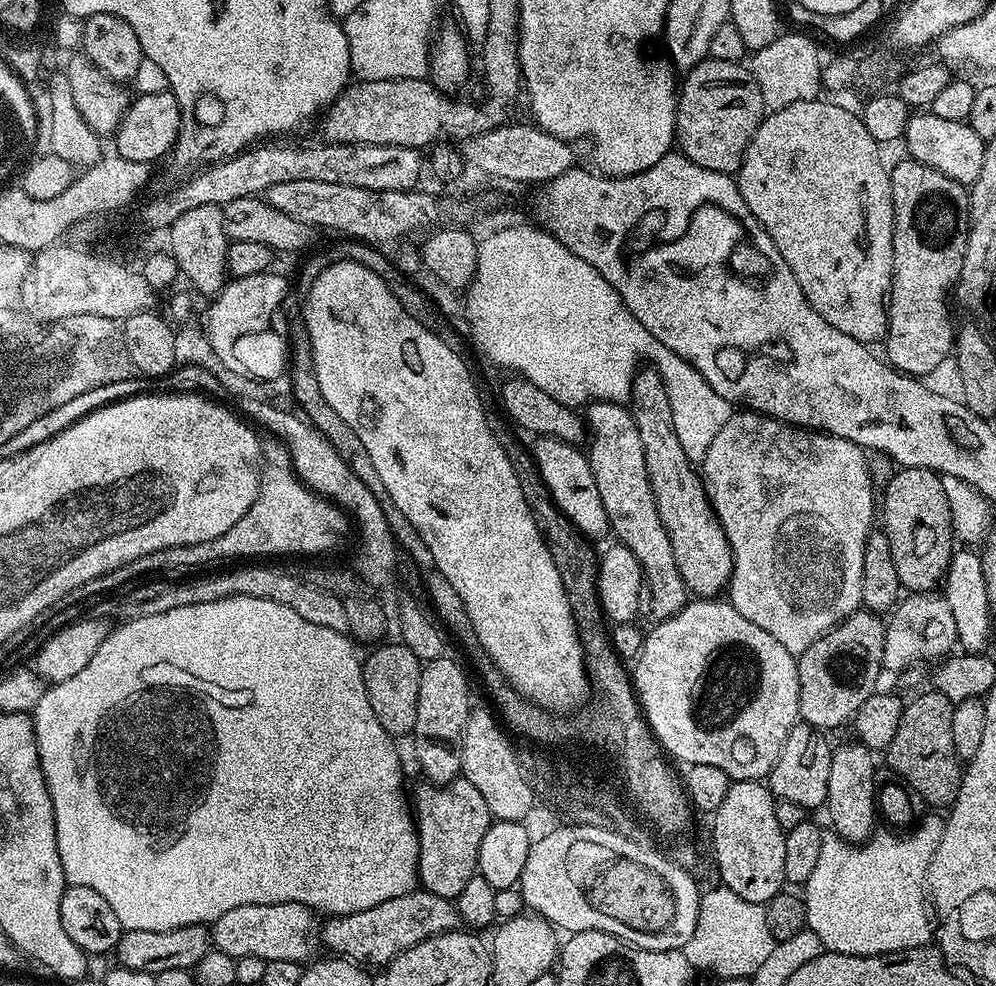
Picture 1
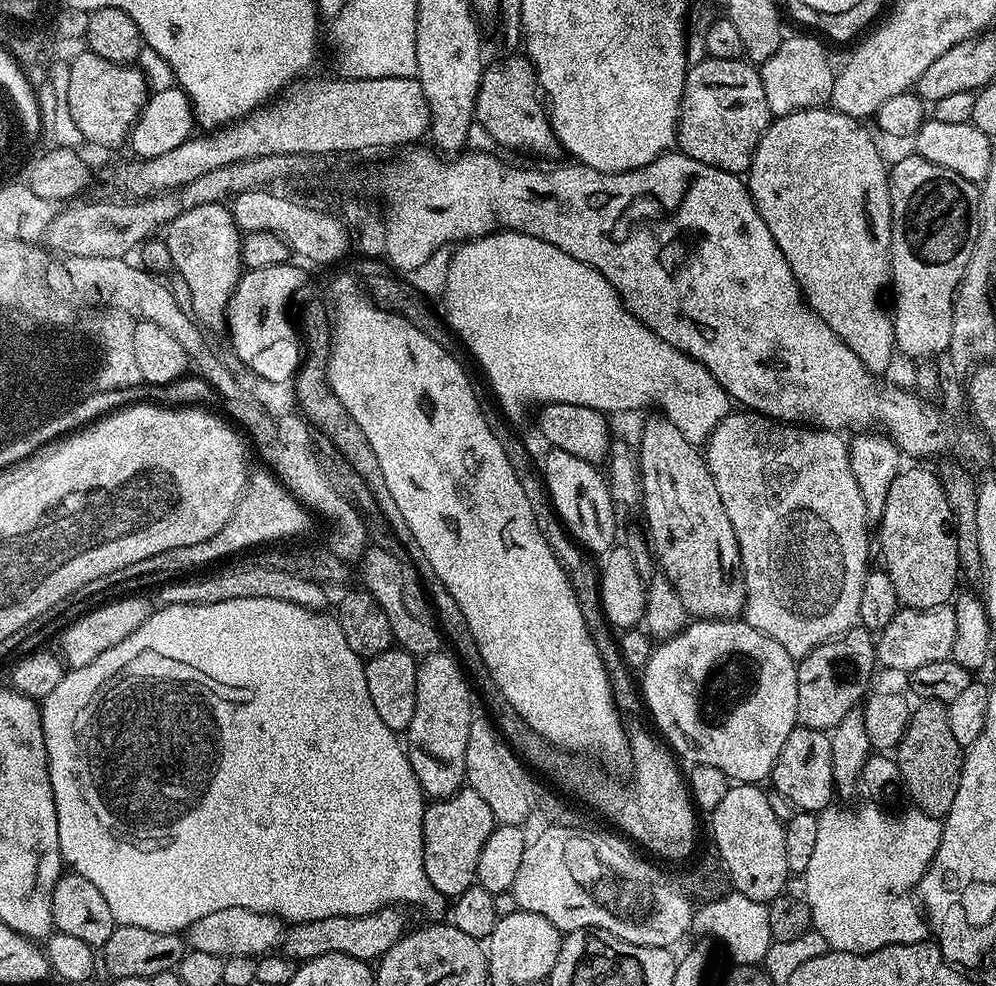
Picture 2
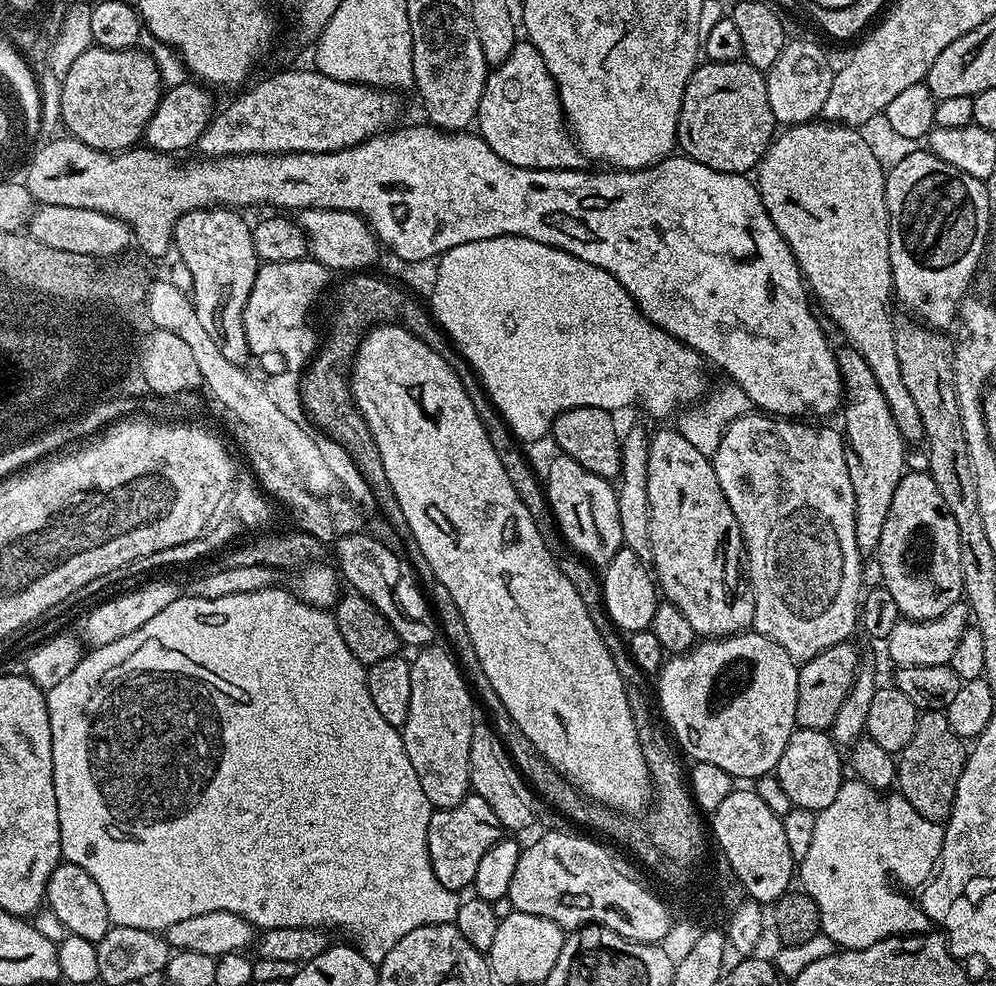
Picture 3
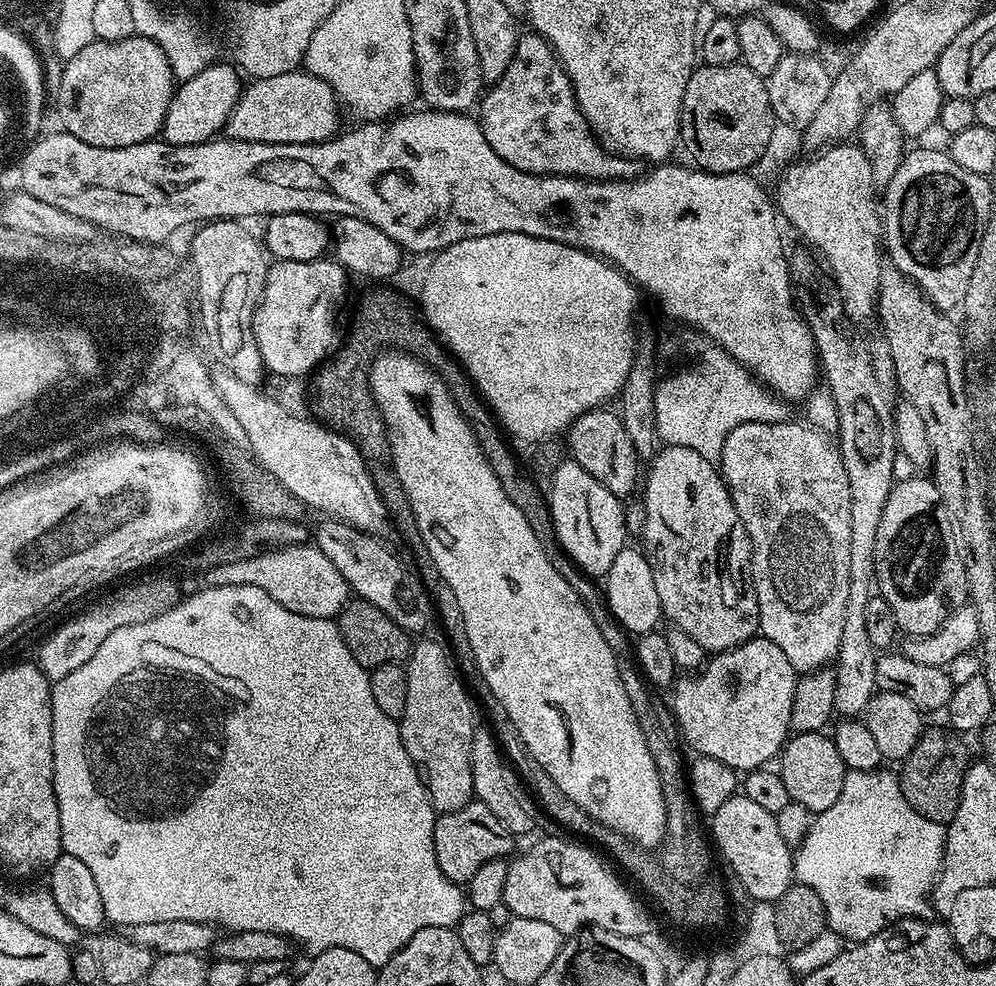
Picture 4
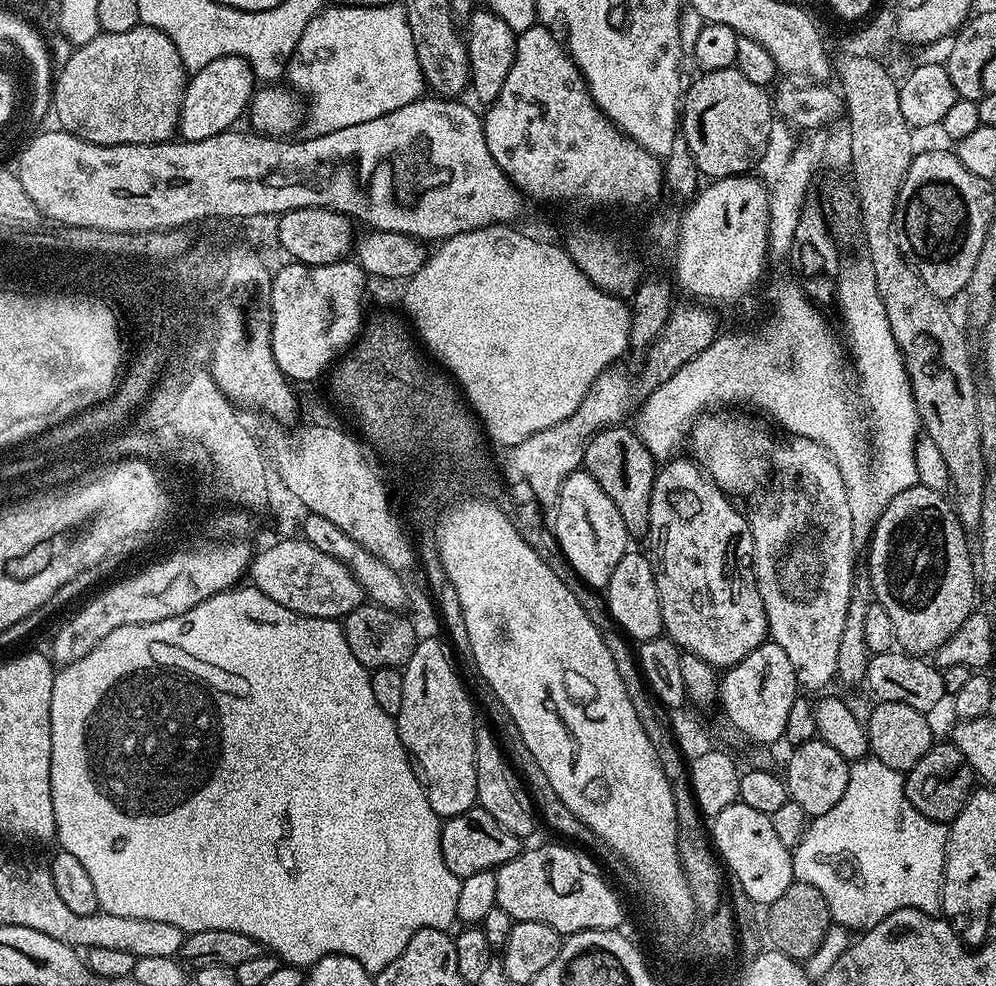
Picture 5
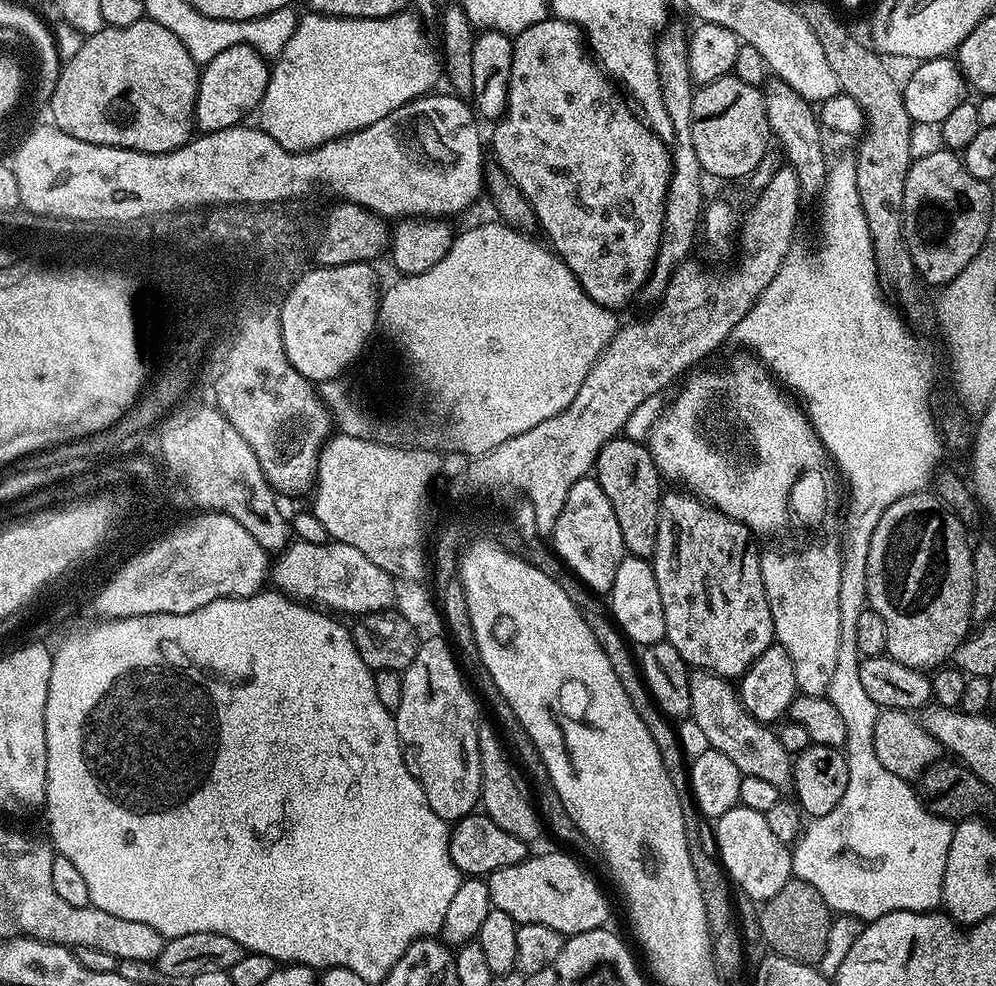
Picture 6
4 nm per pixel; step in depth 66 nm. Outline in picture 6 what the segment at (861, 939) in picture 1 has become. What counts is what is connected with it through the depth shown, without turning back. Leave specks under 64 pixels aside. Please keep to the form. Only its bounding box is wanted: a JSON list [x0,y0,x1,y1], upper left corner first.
[791,570,953,922]

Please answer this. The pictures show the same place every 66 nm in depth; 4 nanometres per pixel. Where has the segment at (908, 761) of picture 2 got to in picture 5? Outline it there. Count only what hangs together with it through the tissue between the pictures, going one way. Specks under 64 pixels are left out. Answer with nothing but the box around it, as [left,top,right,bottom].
[904,742,974,826]

